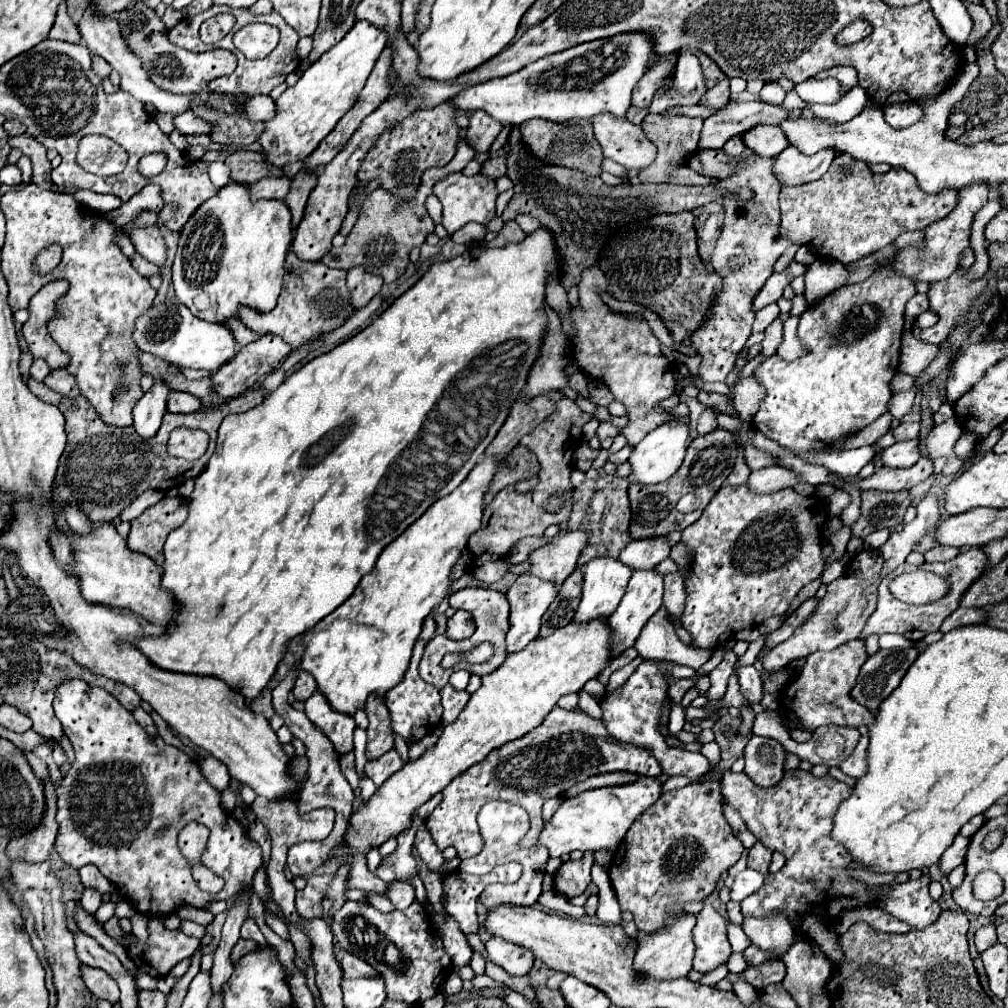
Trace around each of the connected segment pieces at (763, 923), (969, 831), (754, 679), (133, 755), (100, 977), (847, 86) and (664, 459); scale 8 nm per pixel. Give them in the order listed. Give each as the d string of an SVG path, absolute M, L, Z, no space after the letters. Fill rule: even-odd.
M770 911L766 917L744 917L742 929L756 947L772 949L778 953L776 957L782 957L782 953L790 947L794 933L784 911Z
M976 815L976 817L972 817L972 819L962 827L962 831L960 831L960 833L962 833L964 837L972 837L972 835L982 827L982 823L984 823L984 821L986 821L986 819L984 819L984 815Z
M754 665L748 667L736 667L738 681L740 681L740 693L748 699L748 703L758 703L762 699L762 679L760 673L754 669Z
M66 679L56 687L54 711L76 753L76 759L70 763L68 773L56 789L58 837L54 845L66 865L72 869L80 869L84 865L98 867L100 873L118 889L118 893L148 919L164 919L180 907L206 909L210 903L228 901L240 893L240 889L252 885L254 875L262 865L262 849L248 837L234 813L222 809L220 791L204 779L196 761L180 749L166 745L158 735L148 735L134 721L132 713L126 711L108 691L90 687L82 679ZM190 821L198 821L210 829L200 863L226 881L224 889L216 895L204 893L196 887L192 879L192 863L178 849L178 833ZM160 829L164 829L164 835L158 835Z
M82 965L82 979L84 979L86 987L98 999L106 999L106 1001L110 1001L112 1004L119 1001L120 989L118 989L118 983L108 973Z
M842 67L842 69L828 69L818 73L816 79L826 79L826 77L836 77L840 81L840 89L842 95L846 95L856 83L858 83L858 71L854 67Z
M666 423L654 431L650 431L632 451L628 457L630 463L630 483L638 485L656 485L666 479L670 479L682 465L684 453L686 453L686 441L688 441L688 425L684 423Z

